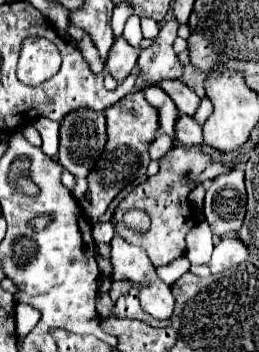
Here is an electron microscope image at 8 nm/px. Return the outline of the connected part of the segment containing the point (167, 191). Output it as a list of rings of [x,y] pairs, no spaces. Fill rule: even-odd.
[[[175,146],[171,152],[167,152],[161,158],[159,174],[155,174],[147,182],[139,184],[125,200],[121,200],[121,204],[117,206],[115,216],[113,216],[115,234],[119,234],[127,244],[145,248],[149,254],[149,260],[155,266],[165,266],[165,264],[173,262],[175,258],[185,254],[185,236],[197,224],[193,204],[189,200],[189,192],[197,184],[203,184],[205,180],[213,180],[219,174],[227,174],[233,168],[235,168],[235,164],[229,164],[229,162],[213,162],[211,156],[205,154],[203,150],[197,150],[197,146],[191,146],[191,148]],[[133,208],[145,210],[151,216],[151,230],[145,236],[139,236],[137,232],[129,230],[121,220],[121,216]]]

